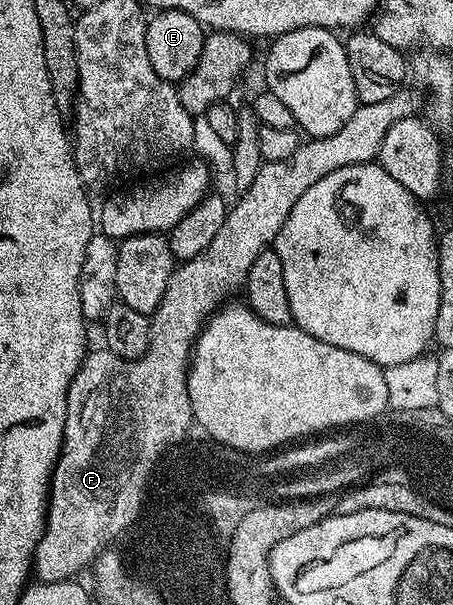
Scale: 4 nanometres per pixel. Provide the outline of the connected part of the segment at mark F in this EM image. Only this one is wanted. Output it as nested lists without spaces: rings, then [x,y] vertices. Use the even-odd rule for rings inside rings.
[[[403,87],[396,91],[396,95],[392,95],[392,99],[384,99],[381,103],[368,103],[367,105],[359,104],[356,111],[352,111],[352,119],[348,119],[348,123],[344,123],[344,127],[340,127],[340,131],[336,131],[336,135],[328,135],[327,137],[315,137],[306,139],[298,146],[298,150],[288,159],[276,159],[275,161],[263,161],[256,171],[256,179],[252,182],[252,187],[248,191],[241,194],[237,198],[238,202],[231,204],[226,211],[224,219],[224,227],[220,227],[220,231],[216,231],[216,235],[212,239],[212,243],[208,243],[208,247],[204,247],[204,251],[200,251],[200,255],[196,255],[192,259],[181,262],[175,268],[174,273],[170,277],[168,287],[164,291],[164,299],[160,299],[160,303],[156,307],[156,311],[150,317],[150,342],[148,343],[148,351],[138,361],[122,361],[114,363],[118,365],[110,365],[112,362],[112,354],[109,349],[99,348],[99,353],[94,351],[87,352],[82,358],[82,365],[76,371],[76,375],[72,379],[72,383],[68,387],[68,395],[66,396],[66,414],[64,415],[64,431],[62,432],[62,450],[58,456],[58,461],[54,465],[54,474],[50,476],[50,495],[46,507],[46,529],[42,532],[42,538],[38,541],[38,546],[34,552],[34,560],[32,562],[33,572],[36,574],[39,582],[44,581],[68,581],[77,578],[78,572],[82,568],[89,566],[94,558],[99,553],[107,548],[106,537],[110,537],[110,533],[118,533],[118,529],[122,529],[122,525],[126,525],[126,521],[130,521],[130,517],[134,517],[134,513],[138,513],[138,497],[142,497],[142,477],[146,477],[146,469],[150,469],[150,461],[154,461],[154,453],[158,453],[158,449],[162,449],[162,445],[166,445],[166,441],[174,441],[174,437],[182,437],[182,429],[186,429],[189,419],[192,423],[195,422],[196,415],[176,415],[176,407],[194,407],[192,401],[184,401],[182,399],[182,389],[176,393],[176,381],[162,381],[162,387],[156,385],[156,381],[150,381],[150,363],[148,361],[158,361],[158,359],[168,359],[168,361],[180,361],[180,365],[184,367],[182,361],[192,361],[194,349],[194,340],[198,337],[198,332],[202,329],[202,324],[209,322],[214,314],[223,308],[224,302],[234,292],[241,290],[246,283],[248,275],[248,267],[252,267],[252,263],[256,260],[256,255],[260,255],[260,251],[271,248],[274,240],[278,238],[280,227],[284,227],[284,219],[288,219],[288,215],[292,211],[292,207],[296,207],[296,199],[300,199],[300,195],[304,195],[304,191],[308,191],[308,187],[313,187],[316,183],[320,183],[320,179],[324,179],[324,175],[332,175],[332,171],[336,171],[340,167],[352,167],[353,165],[368,165],[377,158],[380,151],[380,143],[384,143],[384,135],[388,135],[388,127],[392,127],[392,123],[400,123],[400,119],[405,117],[413,117],[419,112],[420,97],[410,90],[410,87]]]

